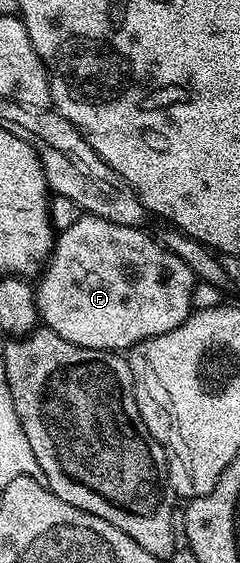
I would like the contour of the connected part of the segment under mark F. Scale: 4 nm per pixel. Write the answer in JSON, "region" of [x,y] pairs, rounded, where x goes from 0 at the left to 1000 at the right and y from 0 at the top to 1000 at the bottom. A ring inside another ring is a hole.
{"region":[[[338,380],[292,407],[229,419],[217,451],[142,503],[150,558],[163,572],[242,599],[358,620],[517,627],[563,609],[708,591],[796,560],[800,510],[821,494],[746,460],[583,403],[529,403],[442,393],[404,382]]]}

